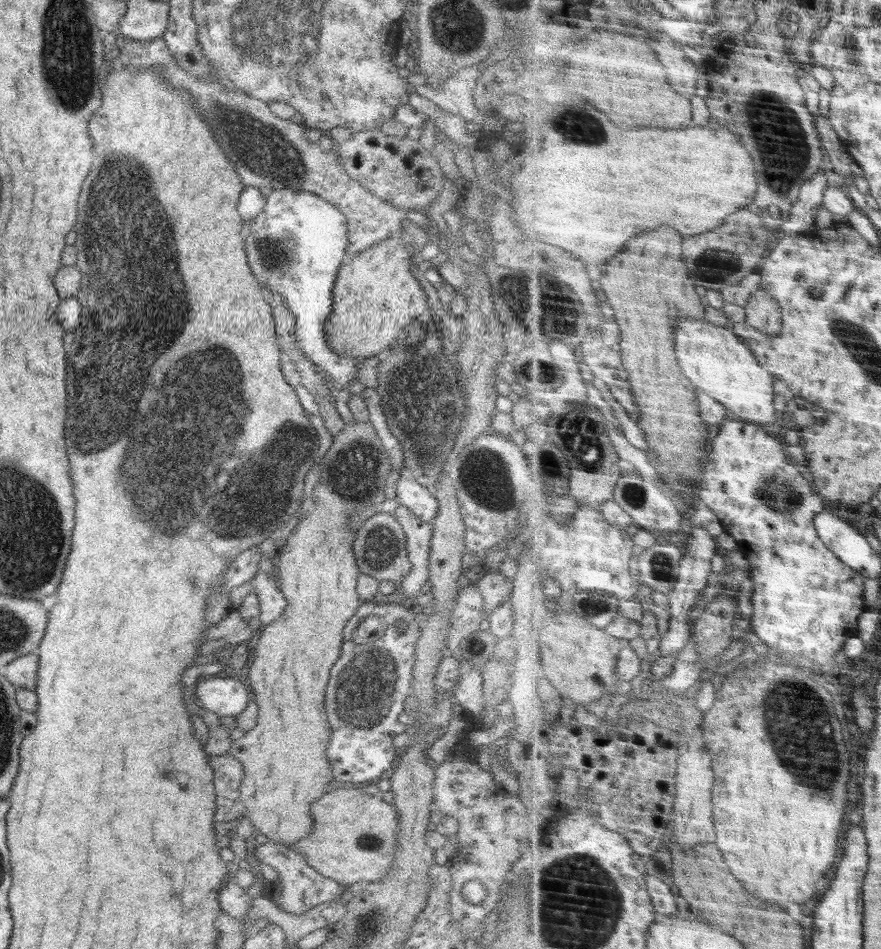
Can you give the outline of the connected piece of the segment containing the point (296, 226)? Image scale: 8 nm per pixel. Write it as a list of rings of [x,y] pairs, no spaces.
[[[282,188],[266,196],[264,208],[254,217],[250,228],[244,245],[249,268],[260,282],[280,294],[286,310],[294,314],[296,329],[293,335],[298,340],[298,350],[314,364],[314,368],[318,368],[318,372],[322,372],[341,419],[348,426],[354,424],[355,418],[348,407],[348,398],[353,394],[346,388],[358,374],[358,361],[363,360],[337,356],[326,341],[326,322],[334,304],[332,288],[338,269],[344,264],[342,258],[346,256],[349,242],[346,216],[328,199],[304,190]]]

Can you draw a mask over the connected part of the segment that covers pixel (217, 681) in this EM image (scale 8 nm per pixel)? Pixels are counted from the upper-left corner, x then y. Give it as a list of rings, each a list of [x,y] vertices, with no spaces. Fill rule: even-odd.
[[[238,674],[206,676],[206,680],[198,682],[195,694],[204,704],[204,709],[221,717],[236,717],[246,710],[251,700],[250,688],[243,684]]]

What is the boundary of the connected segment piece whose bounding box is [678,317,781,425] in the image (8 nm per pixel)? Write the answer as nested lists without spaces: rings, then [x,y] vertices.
[[[707,318],[684,320],[680,326],[680,362],[684,362],[684,372],[698,388],[710,396],[724,402],[730,410],[750,423],[773,424],[781,413],[776,409],[776,389],[774,374],[762,366],[755,352],[733,327],[718,326]]]

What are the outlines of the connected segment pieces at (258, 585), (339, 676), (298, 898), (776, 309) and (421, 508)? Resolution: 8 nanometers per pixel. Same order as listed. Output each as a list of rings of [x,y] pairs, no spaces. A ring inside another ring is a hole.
[[[258,571],[251,579],[254,586],[252,593],[257,594],[260,600],[260,614],[258,618],[263,624],[270,624],[280,618],[287,608],[286,598],[278,587],[278,583],[268,578],[268,574]]]
[[[362,602],[347,622],[343,630],[343,642],[340,656],[334,663],[329,674],[329,681],[325,688],[324,706],[330,721],[330,745],[326,755],[332,765],[332,778],[340,785],[372,784],[378,782],[382,772],[391,769],[396,758],[396,750],[393,744],[394,736],[402,734],[407,729],[408,721],[404,717],[405,699],[413,692],[414,663],[416,662],[416,641],[420,637],[423,625],[416,620],[419,609],[410,609],[402,604],[379,606],[374,602]],[[366,617],[381,617],[385,621],[385,633],[377,640],[371,639],[363,643],[353,641],[356,628]],[[406,621],[407,628],[398,631],[398,622]]]
[[[258,842],[254,848],[253,858],[272,866],[278,871],[282,890],[278,902],[274,902],[274,904],[292,914],[300,914],[326,901],[333,901],[334,898],[340,897],[344,892],[345,886],[343,884],[320,874],[308,864],[304,855],[295,852],[292,848],[288,850],[288,847],[282,846],[282,850],[280,850],[280,846]]]
[[[758,289],[744,308],[745,321],[752,323],[756,329],[772,334],[772,337],[782,334],[784,330],[782,305],[766,289]]]
[[[404,476],[397,480],[396,495],[400,506],[406,506],[420,520],[432,524],[439,509],[439,503],[433,493],[419,482]]]

